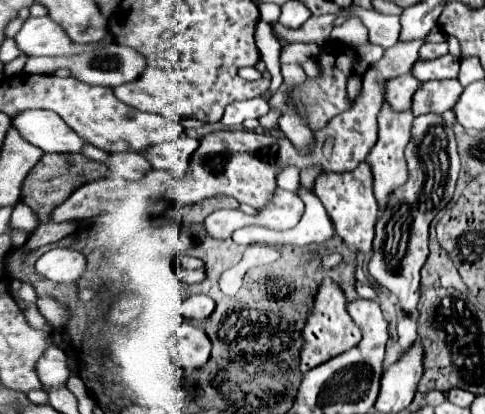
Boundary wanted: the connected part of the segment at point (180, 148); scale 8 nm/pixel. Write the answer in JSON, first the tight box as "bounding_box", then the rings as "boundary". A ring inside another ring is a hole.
{"bounding_box":[143,134,199,176],"boundary":[[[181,134],[177,140],[155,144],[143,154],[153,168],[171,170],[173,174],[183,176],[189,170],[189,158],[197,146],[199,146],[199,140],[189,138],[187,134]]]}

